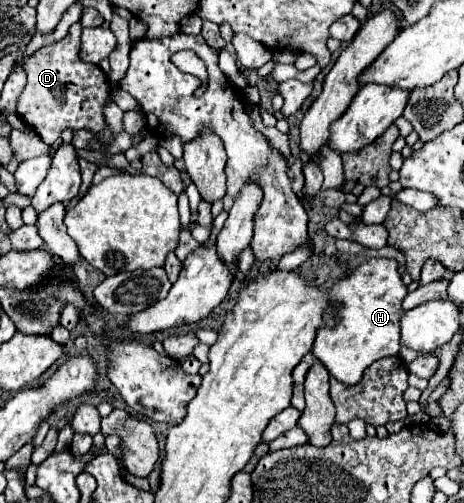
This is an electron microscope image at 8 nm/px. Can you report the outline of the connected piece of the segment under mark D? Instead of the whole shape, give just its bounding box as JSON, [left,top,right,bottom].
[17,24,111,144]

